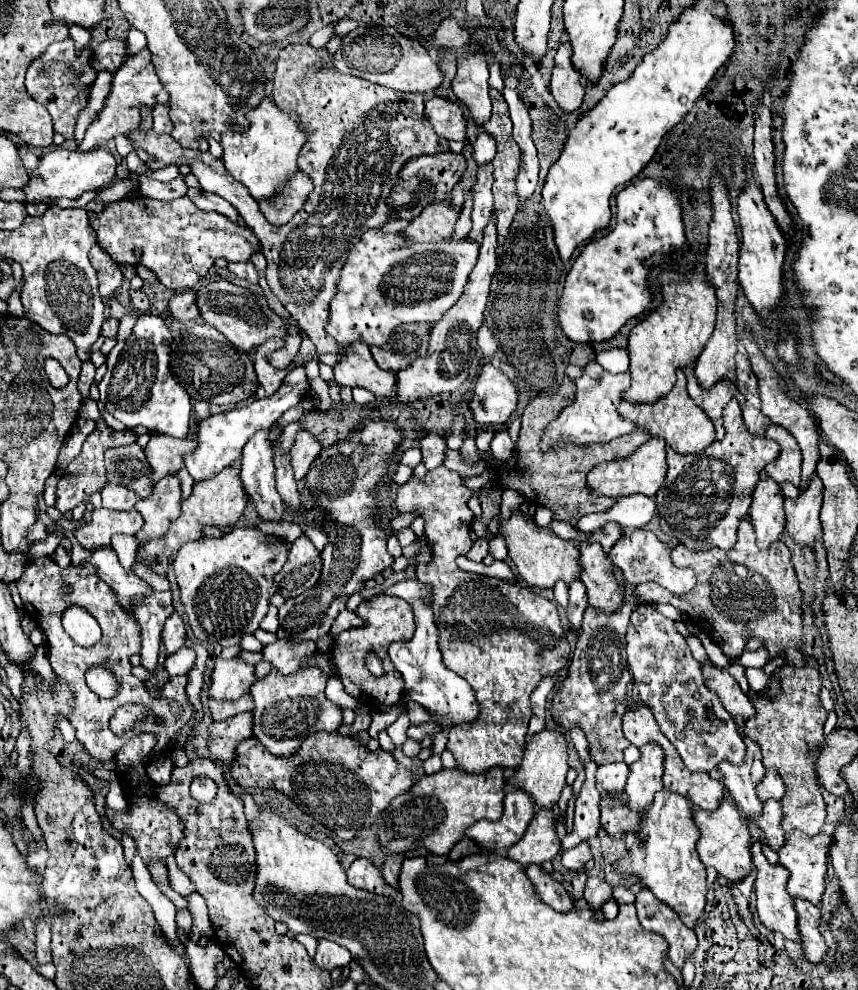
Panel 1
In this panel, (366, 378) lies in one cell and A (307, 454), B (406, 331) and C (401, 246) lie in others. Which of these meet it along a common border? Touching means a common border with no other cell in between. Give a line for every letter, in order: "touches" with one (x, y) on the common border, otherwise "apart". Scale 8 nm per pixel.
A: apart
B: touches (377, 363)
C: touches (352, 345)

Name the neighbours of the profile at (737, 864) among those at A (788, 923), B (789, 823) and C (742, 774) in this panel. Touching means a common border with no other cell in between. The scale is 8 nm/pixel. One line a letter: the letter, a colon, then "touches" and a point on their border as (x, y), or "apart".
A: touches (751, 853)
B: apart
C: touches (745, 820)

